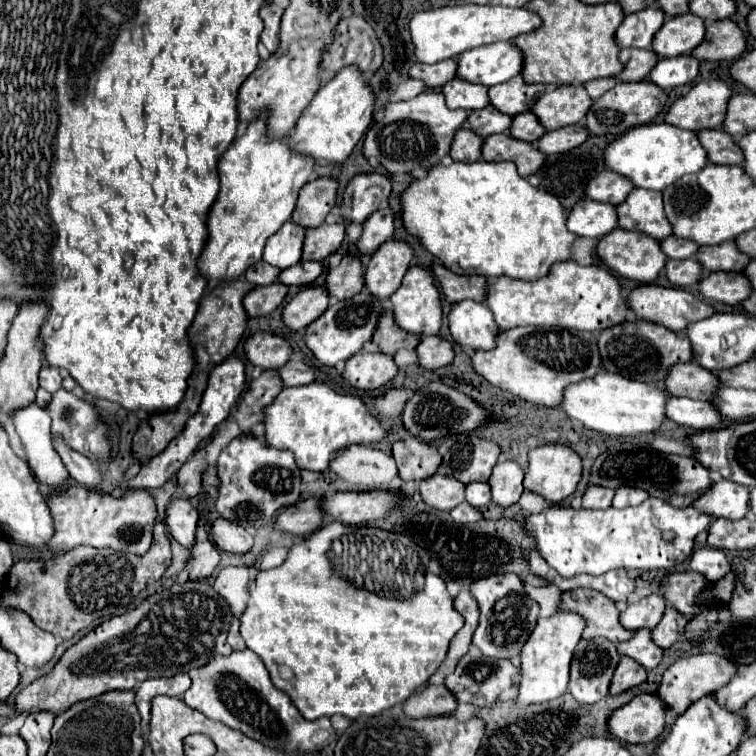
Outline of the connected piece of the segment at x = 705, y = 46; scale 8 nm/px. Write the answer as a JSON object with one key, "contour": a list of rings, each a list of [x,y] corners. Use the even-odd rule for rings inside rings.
{"contour":[[[721,19],[707,25],[707,37],[697,49],[693,49],[693,55],[699,61],[733,61],[745,51],[745,33],[733,19]]]}

